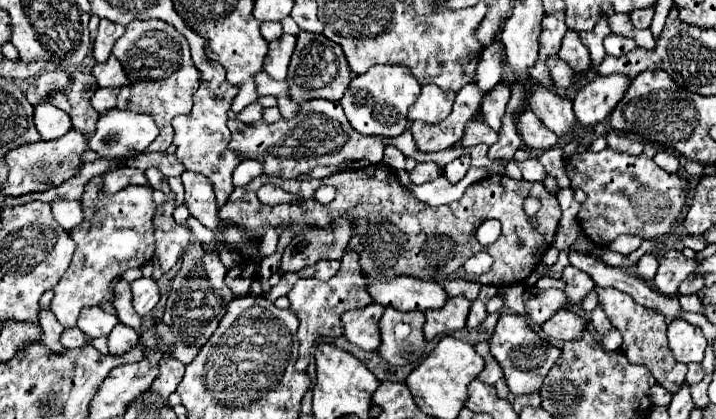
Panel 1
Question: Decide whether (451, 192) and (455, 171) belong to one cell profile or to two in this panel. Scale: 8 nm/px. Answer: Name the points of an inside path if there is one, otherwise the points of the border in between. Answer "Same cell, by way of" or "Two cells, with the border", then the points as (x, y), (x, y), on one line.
Two cells, with the border (442, 174), (451, 183), (455, 184), (461, 181), (463, 177), (465, 177), (465, 175), (469, 172), (470, 167)

